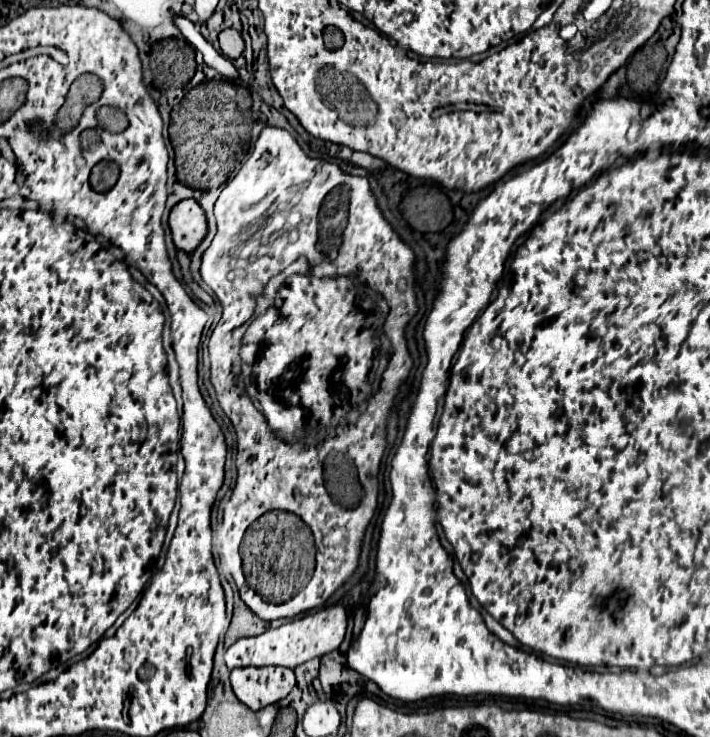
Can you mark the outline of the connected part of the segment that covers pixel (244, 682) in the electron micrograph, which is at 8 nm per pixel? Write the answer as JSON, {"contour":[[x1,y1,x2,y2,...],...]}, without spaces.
{"contour":[[280,666,234,668,230,672,230,684,236,698,256,712,286,698,296,686,296,678,290,668]]}

